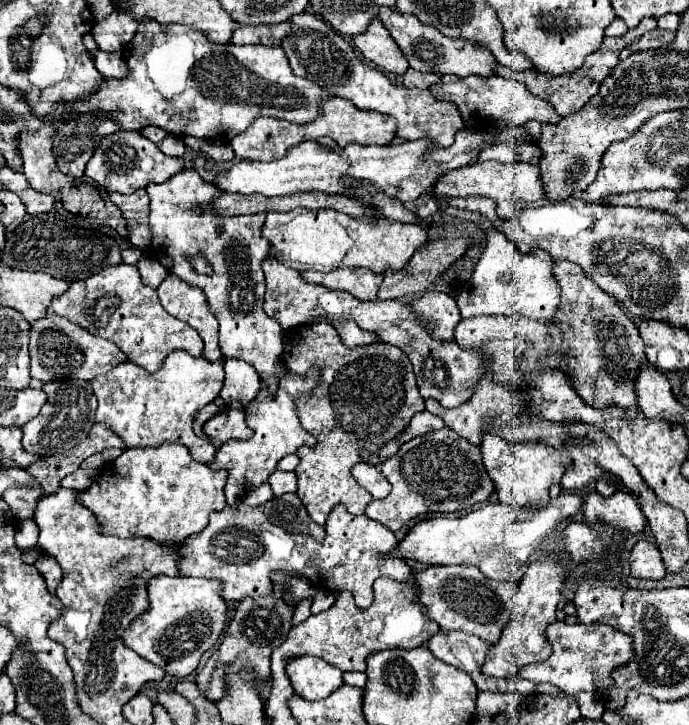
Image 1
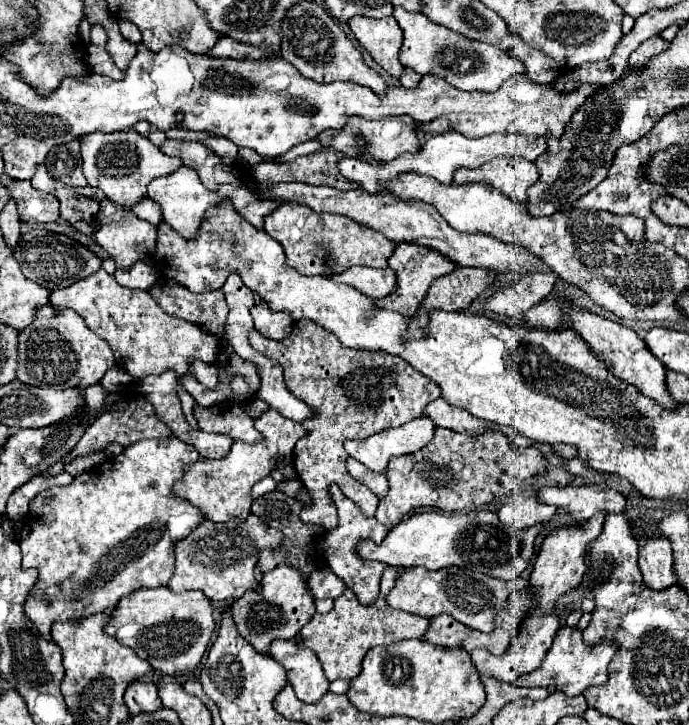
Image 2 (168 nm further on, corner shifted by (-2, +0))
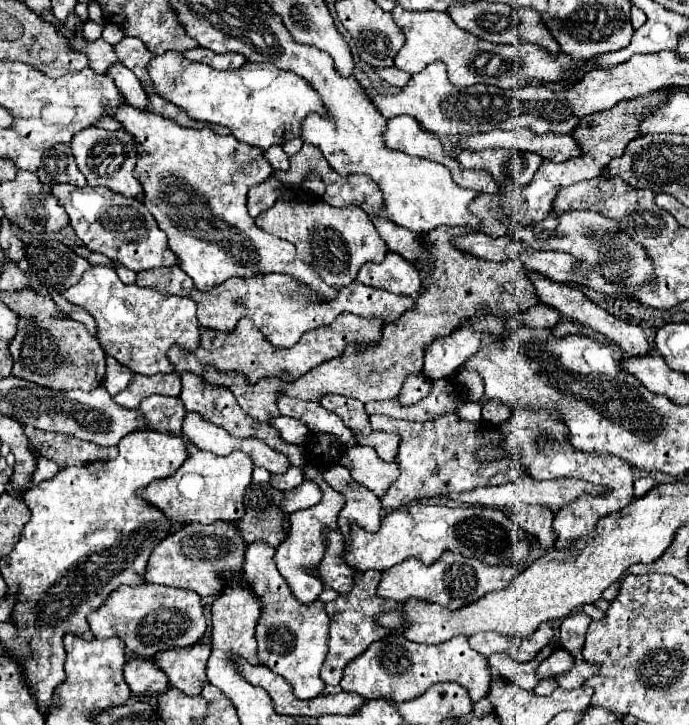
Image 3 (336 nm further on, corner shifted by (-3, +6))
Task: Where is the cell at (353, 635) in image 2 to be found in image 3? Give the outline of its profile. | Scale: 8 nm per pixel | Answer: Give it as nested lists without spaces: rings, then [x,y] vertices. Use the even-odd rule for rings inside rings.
[[[365,571],[365,573],[357,575],[355,587],[349,593],[339,595],[335,601],[325,605],[327,615],[329,615],[329,639],[327,639],[329,653],[327,653],[327,659],[325,659],[323,669],[321,669],[321,679],[325,681],[325,685],[339,685],[345,665],[351,659],[359,657],[371,643],[375,643],[381,637],[391,633],[375,621],[375,617],[379,613],[387,613],[387,611],[393,609],[393,601],[383,599],[375,593],[379,581],[381,581],[379,571]]]

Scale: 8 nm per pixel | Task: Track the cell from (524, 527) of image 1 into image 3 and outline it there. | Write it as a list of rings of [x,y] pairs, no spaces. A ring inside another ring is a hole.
[[[409,503],[391,511],[377,533],[351,525],[349,539],[345,539],[343,561],[355,571],[385,571],[409,557],[421,559],[425,565],[435,563],[443,551],[461,553],[465,557],[477,557],[487,565],[499,565],[509,561],[523,561],[529,553],[525,531],[499,509],[469,505],[469,507],[443,507]]]

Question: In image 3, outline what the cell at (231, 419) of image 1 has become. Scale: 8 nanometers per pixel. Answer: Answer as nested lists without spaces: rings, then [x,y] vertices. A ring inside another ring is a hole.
[[[183,373],[183,375],[181,375],[181,383],[183,383],[183,389],[181,389],[179,399],[183,401],[183,405],[185,405],[187,411],[199,413],[205,421],[227,429],[227,433],[233,435],[233,437],[257,437],[257,439],[263,439],[263,441],[281,441],[281,439],[279,439],[279,433],[277,433],[269,423],[259,423],[259,421],[251,419],[251,417],[237,405],[235,395],[233,395],[229,389],[225,389],[225,387],[213,387],[213,385],[205,383],[205,381],[203,381],[199,375],[195,375],[195,373]]]

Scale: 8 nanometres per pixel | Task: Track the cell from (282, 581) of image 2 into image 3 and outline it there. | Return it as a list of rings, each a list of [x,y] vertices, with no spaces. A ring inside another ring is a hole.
[[[305,465],[303,473],[305,473],[305,479],[317,481],[319,489],[323,491],[323,497],[321,497],[321,501],[317,505],[289,515],[289,537],[285,537],[285,541],[277,547],[275,563],[277,563],[277,569],[283,575],[283,579],[289,583],[293,595],[299,601],[311,603],[323,591],[323,583],[315,575],[311,575],[307,571],[313,571],[321,563],[321,557],[325,553],[325,535],[323,535],[323,529],[337,529],[337,515],[343,509],[345,499],[335,489],[331,489],[325,483],[321,467],[317,467],[317,465]]]

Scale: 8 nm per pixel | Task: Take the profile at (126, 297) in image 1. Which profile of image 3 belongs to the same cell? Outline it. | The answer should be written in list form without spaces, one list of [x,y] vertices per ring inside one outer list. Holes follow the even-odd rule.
[[[107,265],[91,267],[77,285],[63,293],[63,297],[95,317],[103,351],[133,373],[171,373],[173,365],[165,355],[171,345],[177,343],[187,351],[199,347],[199,321],[195,317],[195,303],[189,297],[163,295],[157,289],[125,285],[115,269]]]

